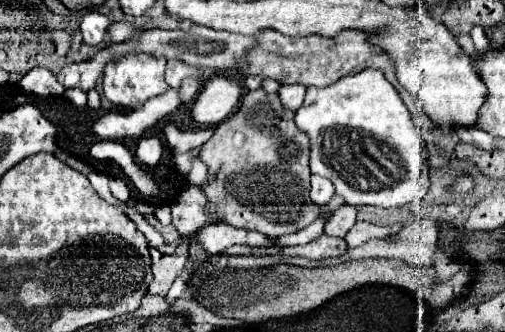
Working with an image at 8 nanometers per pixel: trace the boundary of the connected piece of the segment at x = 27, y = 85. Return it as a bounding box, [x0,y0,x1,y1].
[16,67,64,97]

